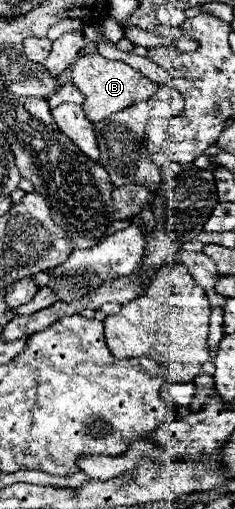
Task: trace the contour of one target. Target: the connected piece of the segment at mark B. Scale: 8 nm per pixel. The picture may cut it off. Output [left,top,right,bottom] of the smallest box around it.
[71,53,153,123]

